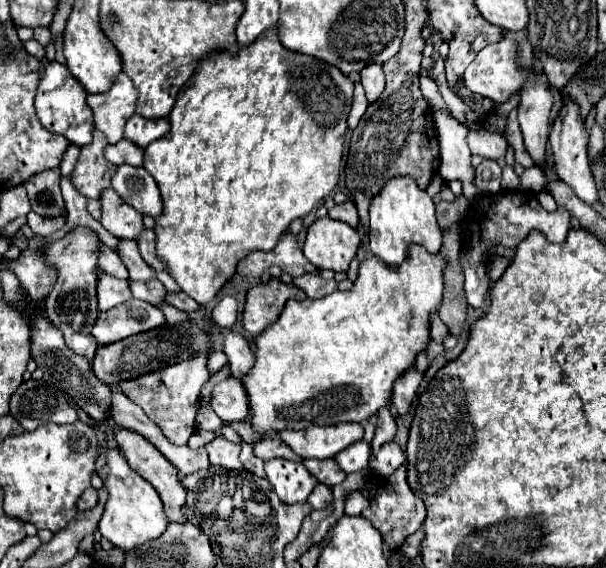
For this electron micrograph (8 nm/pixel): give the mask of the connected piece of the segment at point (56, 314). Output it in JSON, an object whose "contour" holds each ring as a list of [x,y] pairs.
{"contour":[[[79,227],[79,231],[67,233],[63,239],[47,245],[43,253],[43,263],[53,267],[57,271],[57,283],[51,289],[47,301],[43,301],[43,311],[51,319],[55,327],[59,327],[65,335],[67,347],[71,347],[75,353],[85,355],[89,359],[95,357],[97,343],[91,337],[91,327],[99,315],[97,311],[97,297],[95,297],[95,285],[97,285],[97,235],[87,229]]]}

